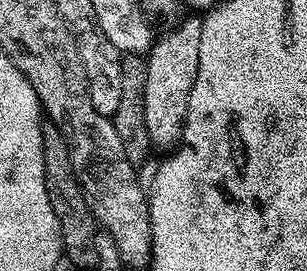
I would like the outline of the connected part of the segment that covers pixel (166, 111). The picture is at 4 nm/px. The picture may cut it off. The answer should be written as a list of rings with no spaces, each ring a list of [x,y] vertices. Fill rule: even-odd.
[[[186,17],[173,31],[163,32],[153,42],[151,51],[147,52],[144,112],[146,133],[150,133],[153,148],[171,148],[181,142],[180,134],[183,131],[185,134],[186,120],[190,115],[190,91],[194,89],[198,73],[198,45],[202,45],[203,24],[203,18]]]

